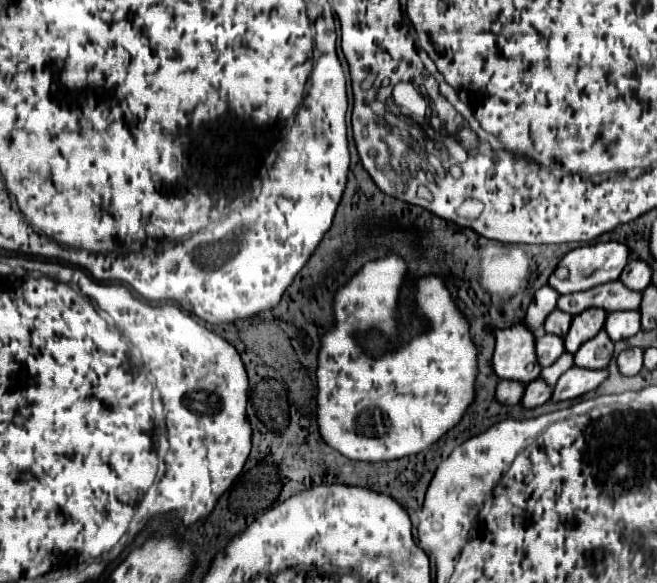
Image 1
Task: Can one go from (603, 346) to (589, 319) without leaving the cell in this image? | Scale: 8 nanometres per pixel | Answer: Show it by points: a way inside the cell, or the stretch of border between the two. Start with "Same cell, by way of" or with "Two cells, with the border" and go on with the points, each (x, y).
Two cells, with the border (574, 354), (581, 345), (585, 344), (585, 341), (596, 337), (597, 333), (600, 333), (601, 329), (604, 328)

